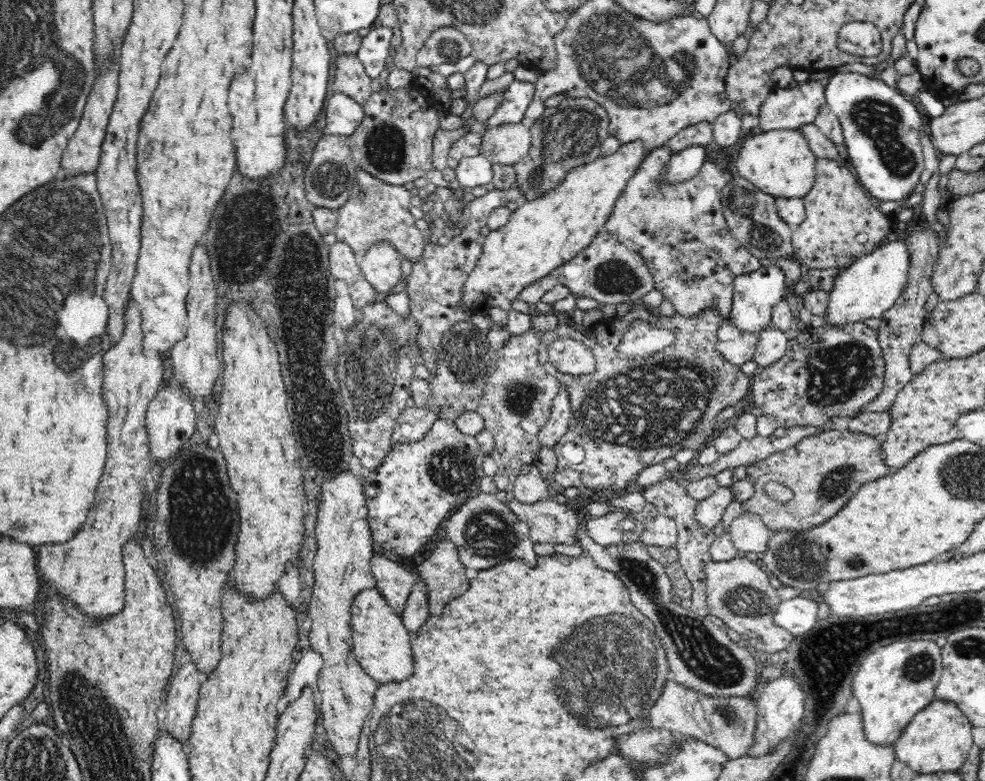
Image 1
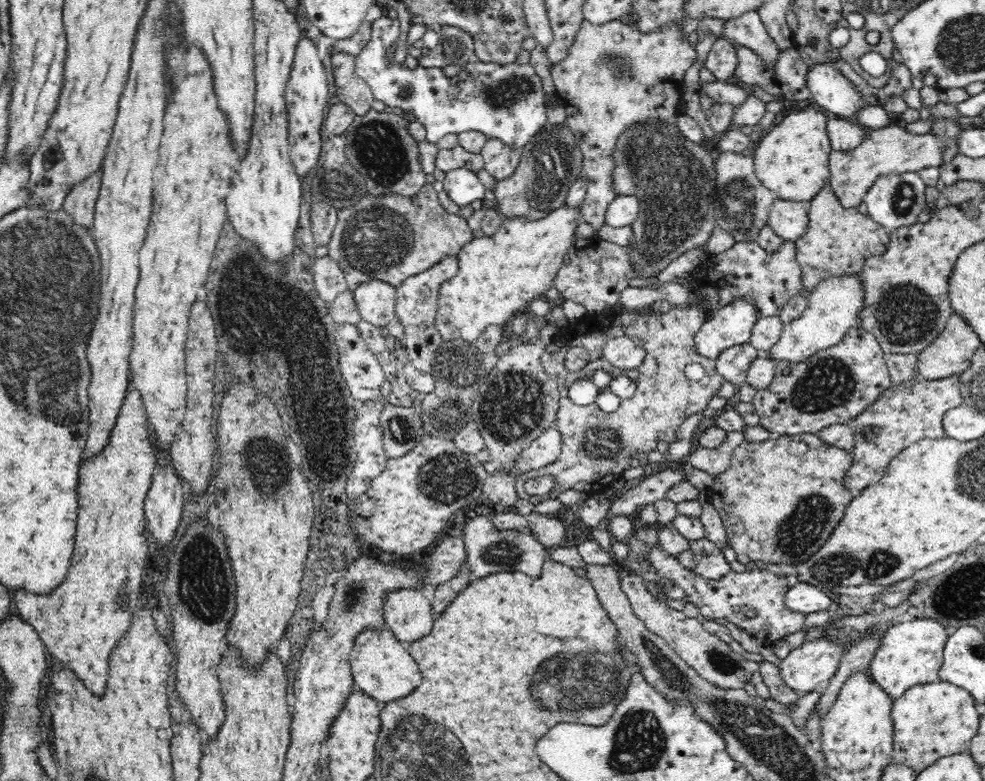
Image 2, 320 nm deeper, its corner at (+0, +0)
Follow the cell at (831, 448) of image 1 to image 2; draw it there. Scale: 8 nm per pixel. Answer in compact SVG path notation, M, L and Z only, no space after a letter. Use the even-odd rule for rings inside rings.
M818 434L773 436L764 442L742 441L734 449L730 470L716 476L714 484L706 490L724 520L728 544L737 560L745 565L749 561L762 560L791 566L809 559L826 542L854 498L854 492L844 480L852 462L851 451L827 443Z

